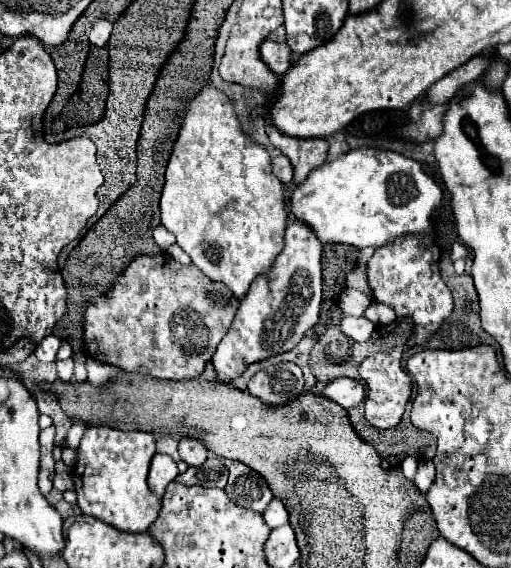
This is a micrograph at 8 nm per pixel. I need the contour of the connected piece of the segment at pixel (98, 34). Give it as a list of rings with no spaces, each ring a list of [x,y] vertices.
[[[107,20],[95,22],[93,28],[91,28],[91,34],[89,34],[91,44],[93,44],[93,46],[99,46],[99,48],[105,46],[107,40],[109,40],[109,36],[111,36],[111,28],[113,28],[113,24],[107,22]]]

